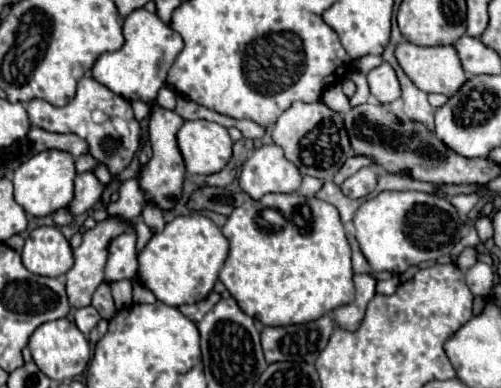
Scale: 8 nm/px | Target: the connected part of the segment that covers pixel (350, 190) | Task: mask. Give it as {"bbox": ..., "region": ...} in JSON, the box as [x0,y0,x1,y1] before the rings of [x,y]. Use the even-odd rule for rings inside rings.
{"bbox":[342,168,376,198],"region":[[[360,168],[356,174],[344,180],[342,192],[348,198],[364,198],[376,188],[376,170],[374,168]]]}

